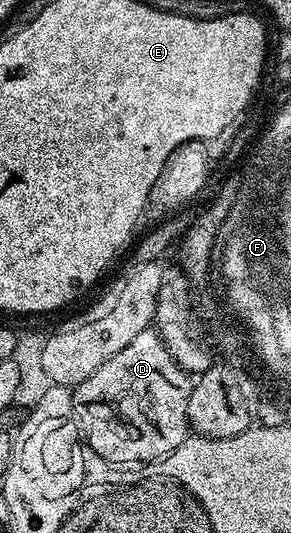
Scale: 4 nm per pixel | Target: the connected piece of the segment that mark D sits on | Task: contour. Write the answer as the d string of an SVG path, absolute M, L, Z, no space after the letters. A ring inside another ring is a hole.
M149 328L138 332L138 336L134 336L134 340L130 340L130 344L126 344L126 348L122 348L122 352L118 352L114 356L110 356L110 360L106 360L106 364L102 364L102 368L98 368L98 372L94 372L94 376L90 376L86 380L79 382L71 391L72 402L82 412L82 423L84 429L84 436L87 443L92 447L94 452L101 455L106 461L113 466L121 466L120 464L130 464L138 462L137 464L145 464L155 462L161 458L167 457L173 450L176 450L184 439L189 437L190 427L188 423L187 406L190 404L191 392L194 382L190 374L179 366L174 355L170 353L167 345L160 337L160 333L156 328Z

